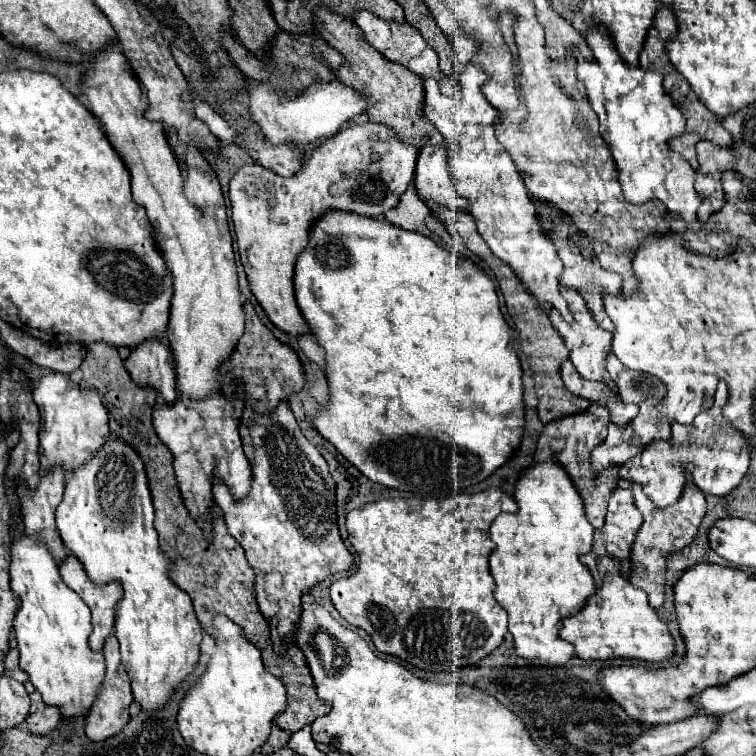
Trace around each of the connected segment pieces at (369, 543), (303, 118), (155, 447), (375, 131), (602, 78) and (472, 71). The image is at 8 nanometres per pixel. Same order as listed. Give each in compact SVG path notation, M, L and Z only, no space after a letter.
M486 489L456 497L382 499L350 511L346 527L358 553L358 571L332 583L334 607L350 625L364 629L380 653L400 657L418 669L452 673L478 665L480 659L502 645L508 631L508 617L496 605L494 581L488 569L488 559L496 549L488 529L500 513L516 513L516 509L518 505L510 495L500 489Z
M250 81L250 113L254 121L262 127L264 137L278 145L278 143L298 143L298 145L316 145L318 139L324 135L334 135L342 125L352 121L356 115L366 113L372 105L362 93L354 91L352 87L332 81L332 83L318 83L306 89L296 99L280 97L268 83Z
M94 343L88 347L88 355L80 367L82 371L82 389L96 389L104 407L108 409L110 415L110 433L116 435L118 439L124 439L132 449L138 451L140 459L144 461L146 477L148 477L148 487L152 493L152 503L156 509L156 521L154 527L160 535L160 547L164 553L174 559L174 567L170 571L170 579L190 595L194 603L194 613L198 617L198 623L202 629L214 637L214 617L216 615L226 615L230 621L234 621L238 627L242 627L244 637L260 647L262 651L262 661L266 671L276 675L284 687L286 687L286 697L288 697L288 709L276 717L276 725L284 731L298 731L304 725L310 725L316 717L328 713L328 703L322 701L316 695L314 679L310 677L310 671L306 677L300 677L300 671L292 671L292 677L288 675L288 665L282 661L276 661L276 655L272 651L272 641L270 641L270 623L266 617L260 613L256 605L256 595L254 595L254 573L252 567L248 565L244 557L244 549L232 539L228 533L224 519L220 515L220 509L214 505L214 541L208 543L204 539L202 529L196 525L196 521L190 517L188 509L184 507L184 499L178 489L178 481L174 475L172 467L172 453L170 449L158 439L154 427L152 427L152 409L154 409L154 399L156 391L150 387L138 387L134 381L130 381L128 371L124 369L122 359L118 357L118 351L112 349L106 343Z
M358 123L336 137L312 147L304 167L294 177L280 177L262 165L244 165L230 181L232 221L238 253L250 281L250 291L268 319L284 333L302 337L310 333L294 299L294 265L308 245L312 225L332 209L364 217L384 215L396 207L414 179L418 147L396 139L394 131L378 123Z
M604 27L590 29L584 37L596 61L588 63L578 59L578 79L584 83L588 101L600 119L600 135L616 161L618 181L626 201L638 205L660 199L672 213L682 215L686 223L696 223L702 201L700 193L694 189L696 169L668 147L670 139L686 131L686 117L664 93L662 75L624 65L624 59L618 55Z
M466 65L460 77L462 97L442 95L438 91L438 83L432 77L424 77L424 115L448 145L448 169L456 193L468 199L470 215L474 217L478 233L484 237L492 253L512 267L530 295L534 295L538 301L550 303L568 323L574 323L568 303L560 295L560 275L564 265L554 243L546 239L540 229L536 207L528 195L524 177L516 169L510 153L496 139L494 119L500 113L486 101L482 93L486 77L488 75L478 65Z

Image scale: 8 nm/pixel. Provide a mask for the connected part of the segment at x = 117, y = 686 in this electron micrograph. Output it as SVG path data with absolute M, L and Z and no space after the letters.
M112 635L106 639L104 645L104 657L106 657L106 677L104 677L104 685L102 691L96 699L96 703L92 705L90 713L86 715L86 735L90 741L106 741L108 737L114 737L116 733L120 733L120 729L124 729L124 725L128 723L128 707L132 703L132 691L130 691L130 677L120 661L120 649L118 649L118 639Z

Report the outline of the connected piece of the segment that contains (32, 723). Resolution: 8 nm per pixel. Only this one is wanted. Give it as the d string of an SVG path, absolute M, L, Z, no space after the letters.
M44 707L44 709L38 709L26 717L24 729L30 735L46 735L46 733L56 729L60 719L62 717L60 717L60 711L56 707Z

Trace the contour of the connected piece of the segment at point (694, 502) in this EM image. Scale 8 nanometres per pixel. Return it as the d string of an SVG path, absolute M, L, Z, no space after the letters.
M688 477L688 485L684 489L684 495L682 499L674 505L674 507L668 507L668 509L658 509L642 491L640 485L632 483L632 493L634 493L634 503L636 507L642 511L644 515L644 523L636 535L636 541L632 545L632 573L628 577L628 581L646 591L648 595L648 601L654 609L662 607L664 605L664 599L666 599L666 593L664 593L664 573L666 573L666 557L672 553L672 551L682 551L684 547L688 547L696 535L698 535L698 527L700 527L700 521L704 519L706 515L706 499L704 499L704 493L700 489L696 489L694 481Z

